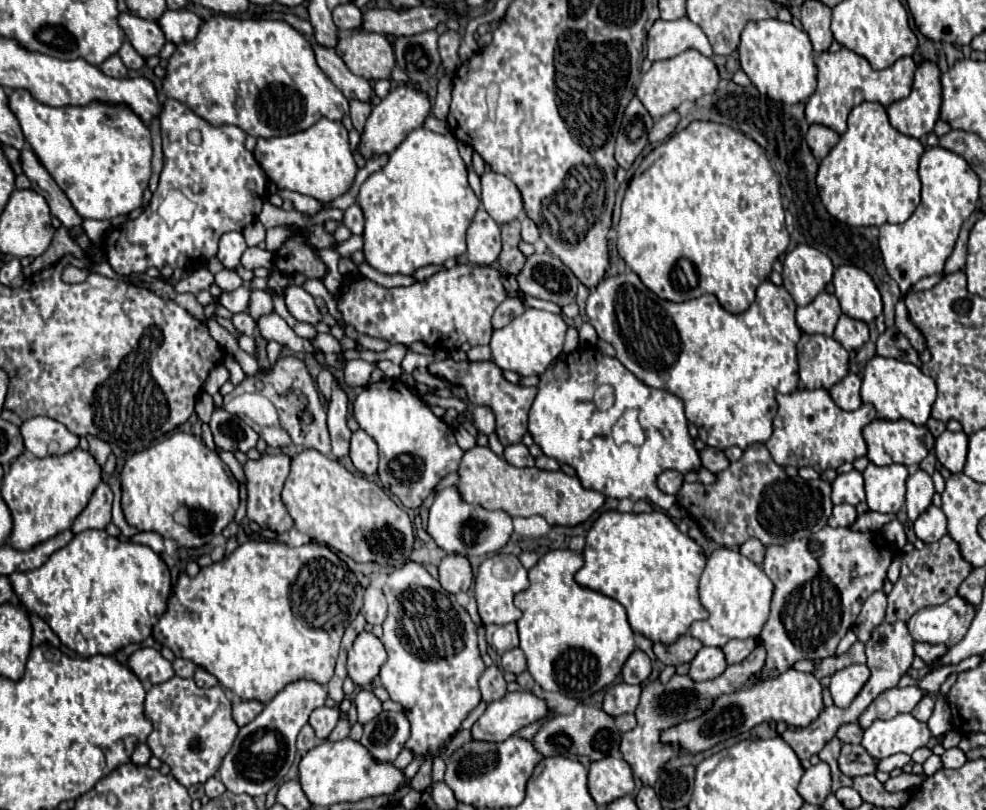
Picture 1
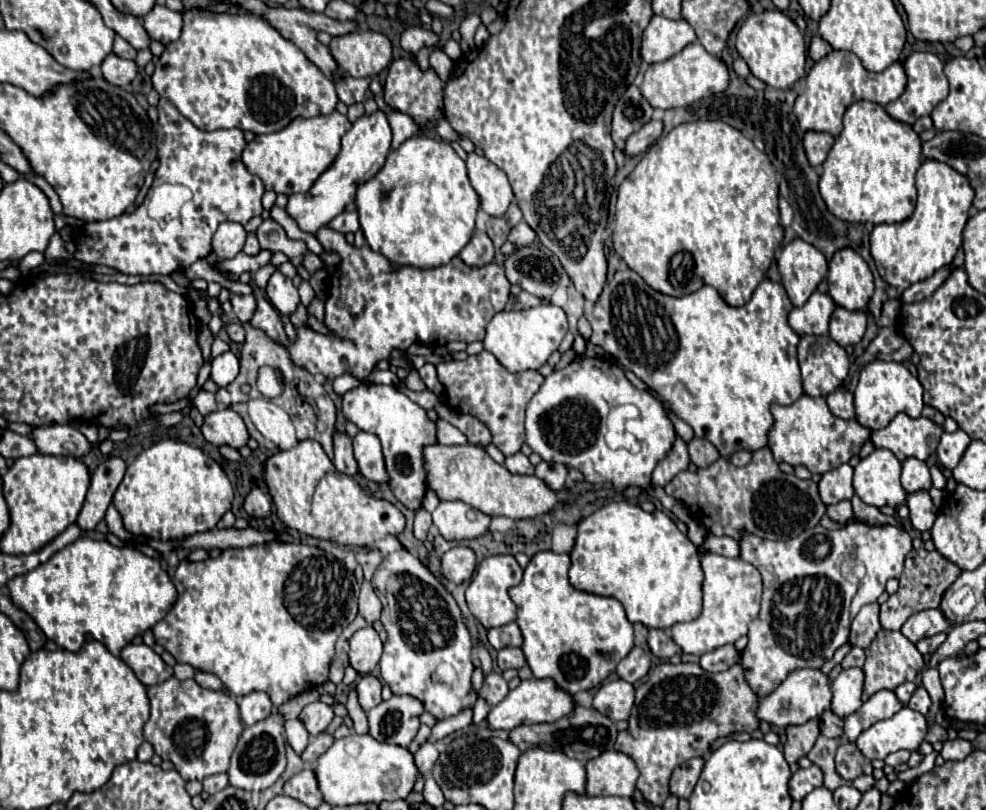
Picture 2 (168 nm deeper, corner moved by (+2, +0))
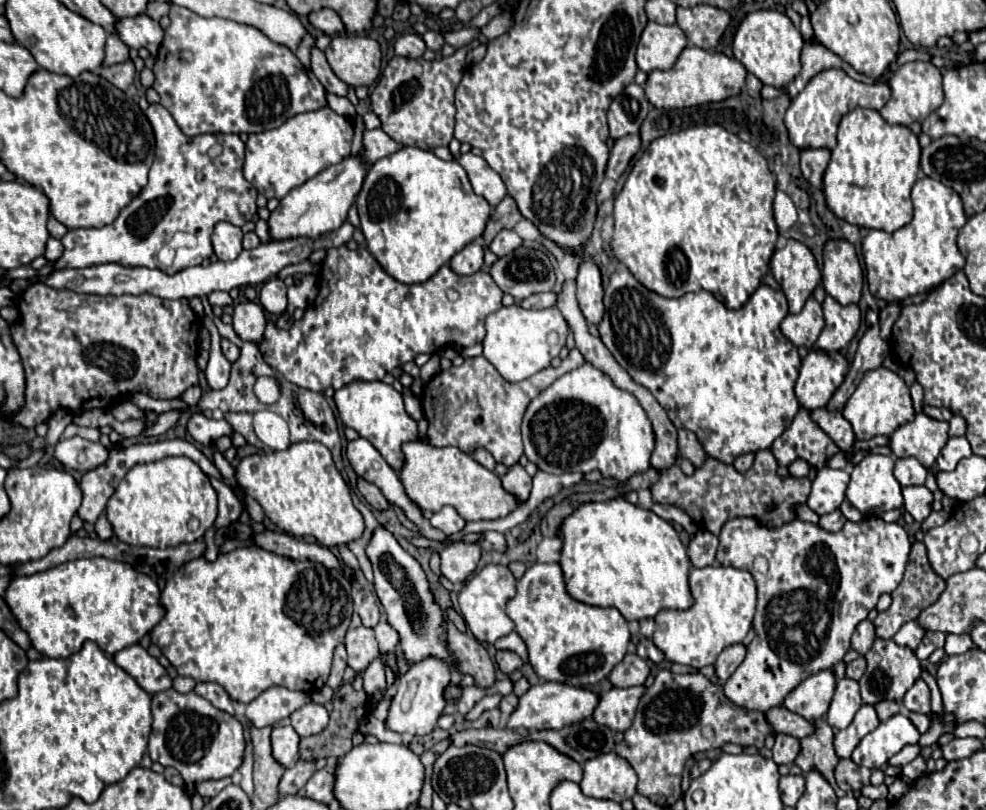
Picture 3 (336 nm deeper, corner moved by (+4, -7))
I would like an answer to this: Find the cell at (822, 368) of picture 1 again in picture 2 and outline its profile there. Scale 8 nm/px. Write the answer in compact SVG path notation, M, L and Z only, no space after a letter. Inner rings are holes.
M803 335L799 343L799 367L803 391L811 397L827 397L845 381L849 357L829 335Z

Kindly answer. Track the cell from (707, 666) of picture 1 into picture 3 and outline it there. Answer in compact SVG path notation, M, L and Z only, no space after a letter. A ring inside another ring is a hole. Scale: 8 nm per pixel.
M743 644L727 646L727 648L719 654L719 658L717 658L717 662L715 662L715 676L717 676L717 680L719 680L721 684L727 682L727 678L737 670L737 666L743 662L743 658L745 658L745 646L743 646Z

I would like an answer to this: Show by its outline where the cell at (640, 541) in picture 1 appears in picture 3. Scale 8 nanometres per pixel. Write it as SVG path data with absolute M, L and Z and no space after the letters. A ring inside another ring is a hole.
M625 498L583 504L579 506L579 510L563 520L561 536L563 550L559 564L565 574L567 592L575 600L591 606L613 606L629 622L655 618L661 610L689 610L695 604L689 588L691 562L687 556L687 548L681 544L675 528L651 510L635 506Z

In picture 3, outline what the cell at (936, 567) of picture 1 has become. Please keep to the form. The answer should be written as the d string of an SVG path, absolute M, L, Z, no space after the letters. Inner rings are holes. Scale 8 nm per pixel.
M915 542L911 546L911 554L909 554L909 562L907 562L907 570L905 570L905 576L903 576L903 582L895 588L895 592L891 594L893 596L893 602L887 610L879 612L879 616L875 618L875 632L879 638L883 640L889 640L897 634L897 630L905 624L905 622L911 622L911 620L917 620L919 614L931 606L939 594L945 590L945 580L935 574L935 570L931 568L929 564L929 558L927 558L927 550L923 546L923 542Z

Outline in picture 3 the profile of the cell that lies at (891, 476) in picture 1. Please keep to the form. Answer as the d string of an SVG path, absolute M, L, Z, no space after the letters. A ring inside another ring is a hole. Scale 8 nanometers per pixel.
M867 454L851 470L851 482L847 486L847 500L867 516L879 516L887 510L901 508L903 506L903 496L901 496L901 486L893 476L893 466L895 466L895 460L891 456Z

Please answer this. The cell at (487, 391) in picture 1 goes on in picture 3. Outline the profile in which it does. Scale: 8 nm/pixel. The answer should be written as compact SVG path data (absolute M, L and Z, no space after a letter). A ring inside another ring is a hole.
M573 348L569 352L569 356L563 360L563 364L559 368L545 368L537 374L533 374L527 380L521 382L507 382L503 380L503 376L495 370L495 366L491 362L487 362L483 356L477 358L467 358L461 366L451 366L449 370L441 370L439 374L433 376L431 382L425 384L423 396L421 396L421 404L425 410L425 418L429 422L429 440L431 446L455 446L467 454L473 454L475 448L487 448L493 458L505 466L513 466L519 462L519 458L523 456L523 444L521 444L521 418L529 406L529 402L547 386L551 386L559 376L563 376L565 372L579 368L585 362L585 358L581 356L581 352L577 348Z

